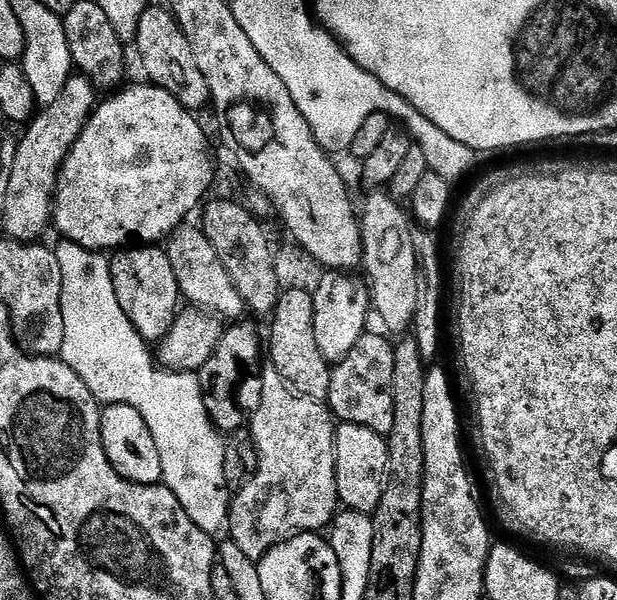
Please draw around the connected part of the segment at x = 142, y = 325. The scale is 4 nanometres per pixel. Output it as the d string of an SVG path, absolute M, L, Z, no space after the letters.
M128 247L111 262L117 295L132 324L149 343L159 343L177 322L180 305L180 286L177 266L160 247Z

